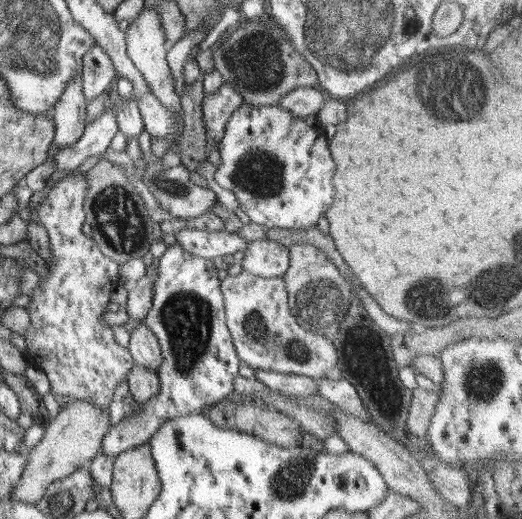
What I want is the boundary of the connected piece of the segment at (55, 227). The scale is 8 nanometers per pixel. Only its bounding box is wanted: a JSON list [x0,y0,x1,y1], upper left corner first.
[22,172,135,410]

